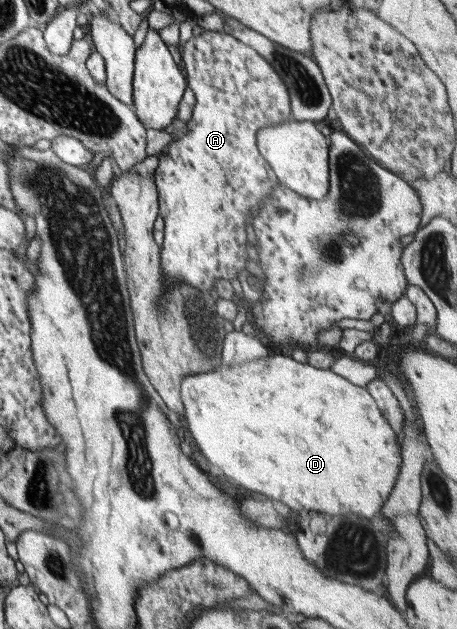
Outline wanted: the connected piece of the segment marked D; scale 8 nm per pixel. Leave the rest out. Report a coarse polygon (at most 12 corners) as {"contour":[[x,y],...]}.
{"contour":[[290,356],[184,375],[221,475],[293,510],[382,510],[402,441]]}

